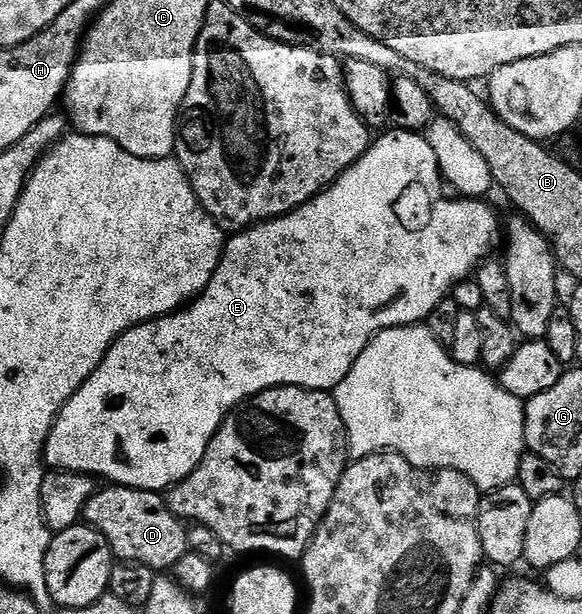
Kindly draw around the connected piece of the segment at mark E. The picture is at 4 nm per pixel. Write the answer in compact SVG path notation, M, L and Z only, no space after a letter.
M394 129L380 133L372 141L365 156L361 156L361 160L353 163L334 184L322 190L316 198L308 200L304 206L299 206L293 212L283 214L279 218L272 218L270 222L232 233L223 243L223 255L213 272L213 280L209 280L209 284L198 298L173 314L164 314L162 318L143 322L124 332L109 347L105 360L101 360L93 376L89 376L89 380L85 380L85 384L81 384L81 388L77 388L77 392L73 392L73 396L61 408L47 437L47 443L43 446L46 465L52 471L89 474L99 480L107 478L103 480L117 486L166 492L195 471L228 414L236 406L243 405L248 398L272 390L274 386L300 386L306 390L334 391L335 387L341 384L341 380L349 376L349 368L357 364L357 356L365 352L375 335L380 334L382 330L392 330L398 326L426 323L433 308L437 308L437 304L441 304L441 300L450 295L451 289L464 278L472 277L475 271L492 257L491 245L501 238L501 218L499 222L494 208L487 200L462 196L447 198L445 179L439 173L437 156L433 156L433 148L428 144L426 137L414 130Z

